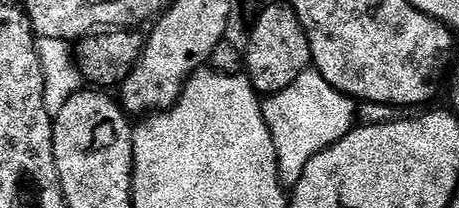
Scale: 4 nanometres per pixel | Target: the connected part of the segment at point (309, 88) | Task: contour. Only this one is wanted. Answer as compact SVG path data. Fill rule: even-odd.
M308 69L287 87L278 92L279 103L283 106L283 115L291 126L291 135L304 155L310 161L329 149L337 141L341 141L348 133L355 130L355 103L349 96L338 91L325 76L319 75L315 69Z

